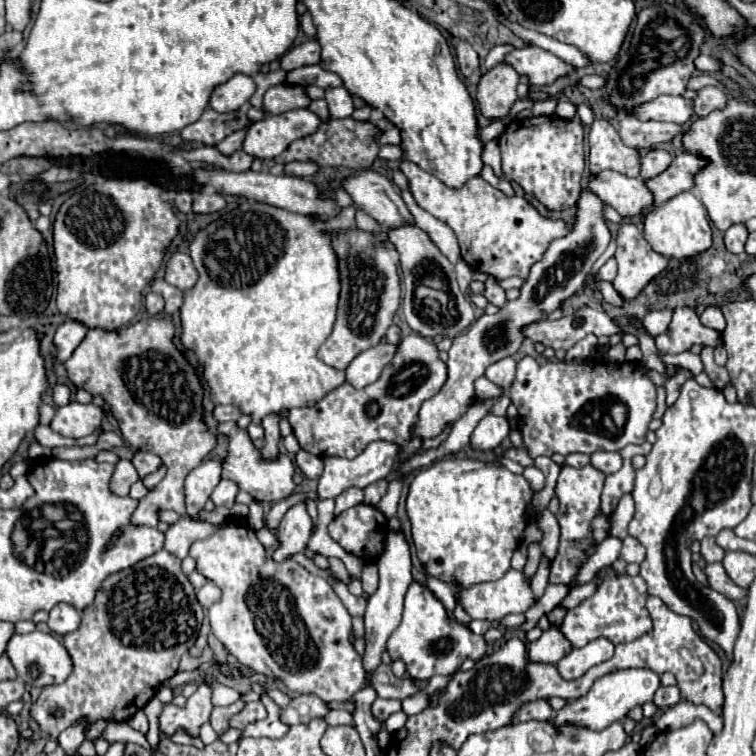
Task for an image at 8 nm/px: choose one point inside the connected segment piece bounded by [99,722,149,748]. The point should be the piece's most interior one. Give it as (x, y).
(114, 732)

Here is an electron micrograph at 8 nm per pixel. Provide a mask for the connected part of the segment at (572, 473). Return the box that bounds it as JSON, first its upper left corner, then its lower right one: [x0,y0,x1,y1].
[549,464,605,584]

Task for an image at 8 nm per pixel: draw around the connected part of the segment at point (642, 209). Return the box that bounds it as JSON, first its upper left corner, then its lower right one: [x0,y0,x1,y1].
[587,170,653,218]

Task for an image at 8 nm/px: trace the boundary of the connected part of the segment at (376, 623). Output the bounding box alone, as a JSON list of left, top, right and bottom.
[363,530,411,672]

